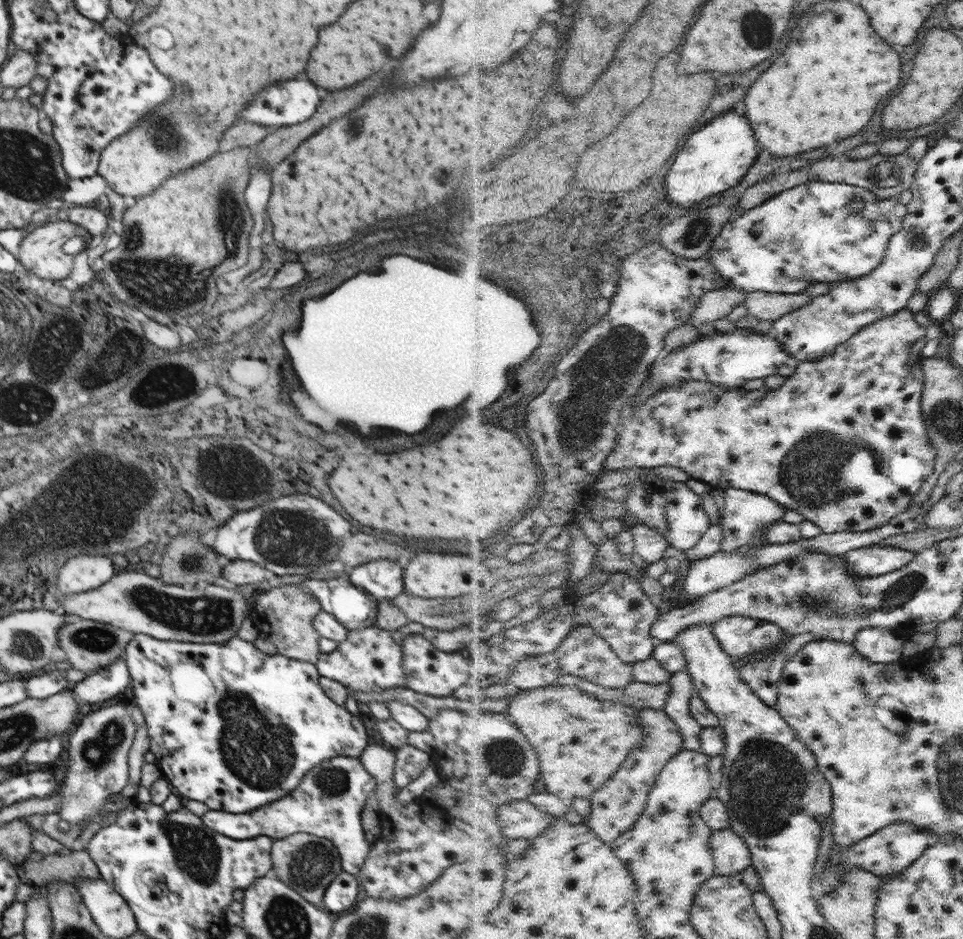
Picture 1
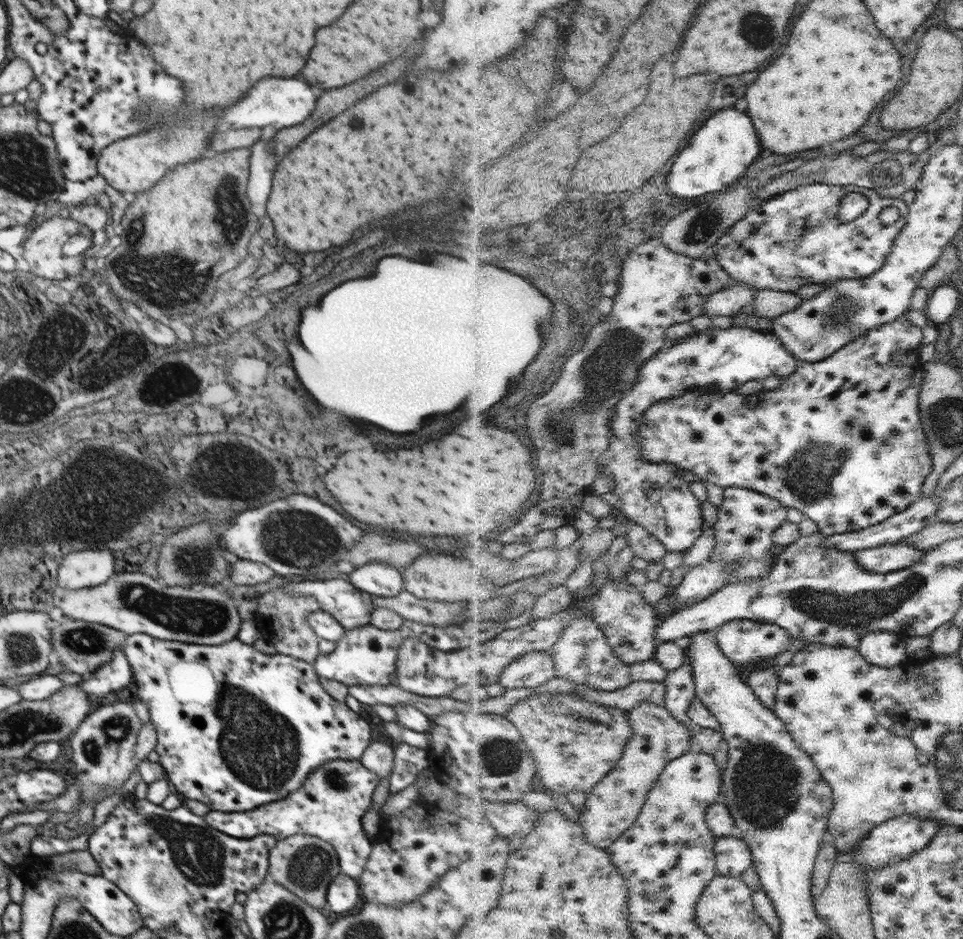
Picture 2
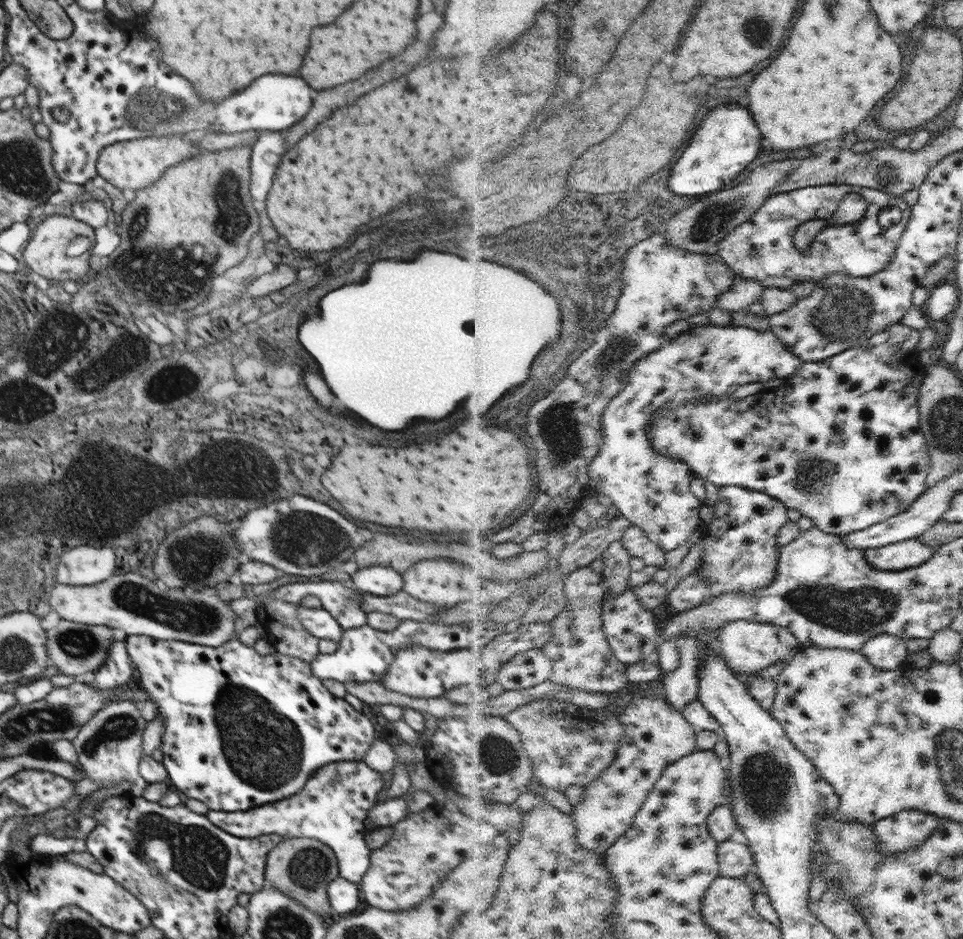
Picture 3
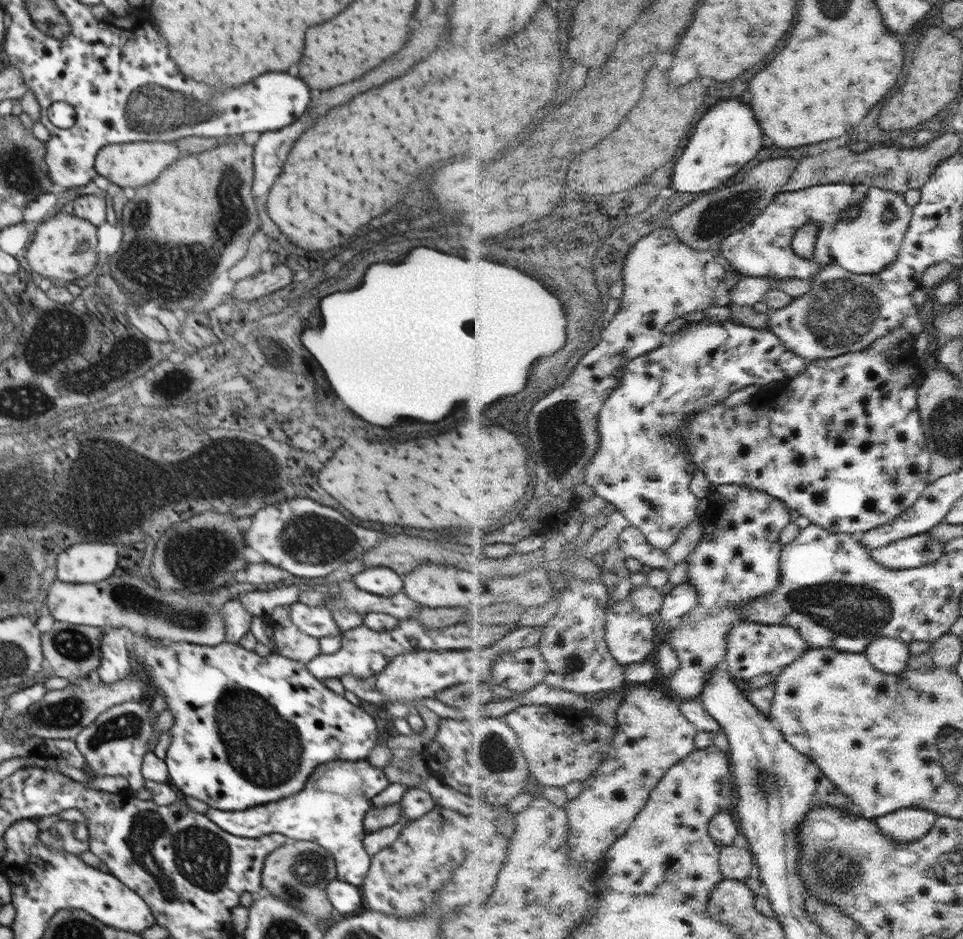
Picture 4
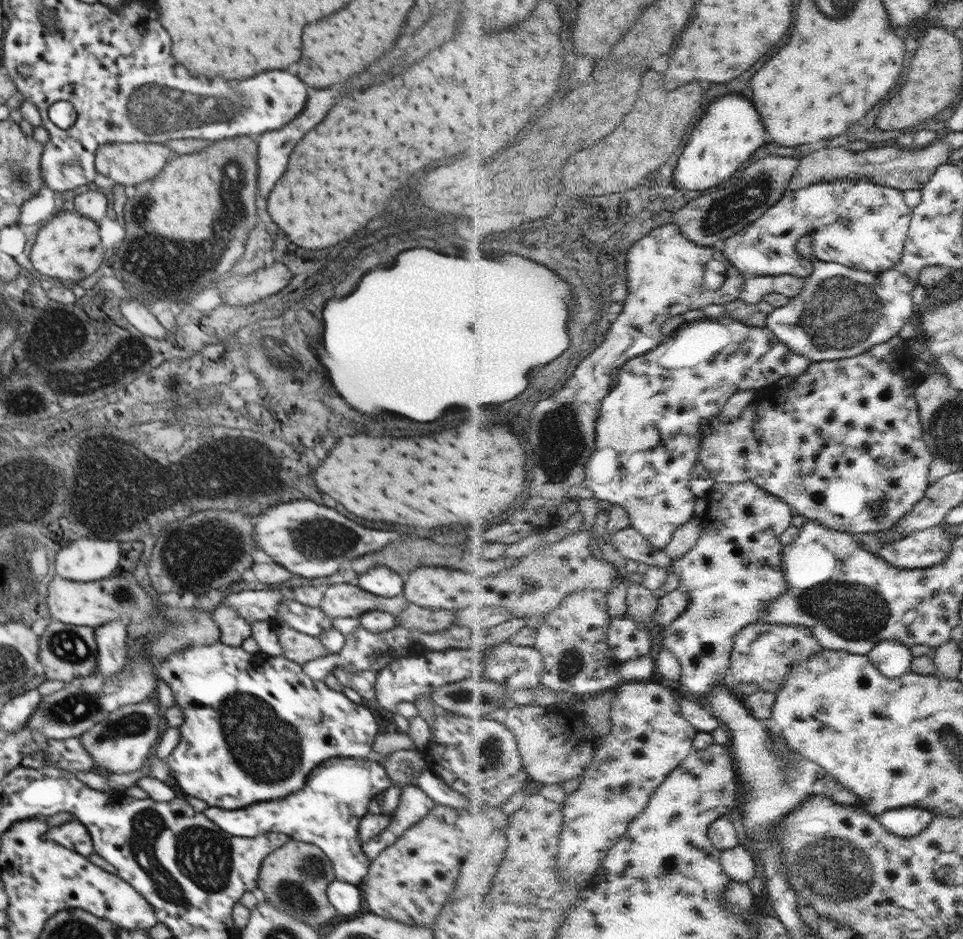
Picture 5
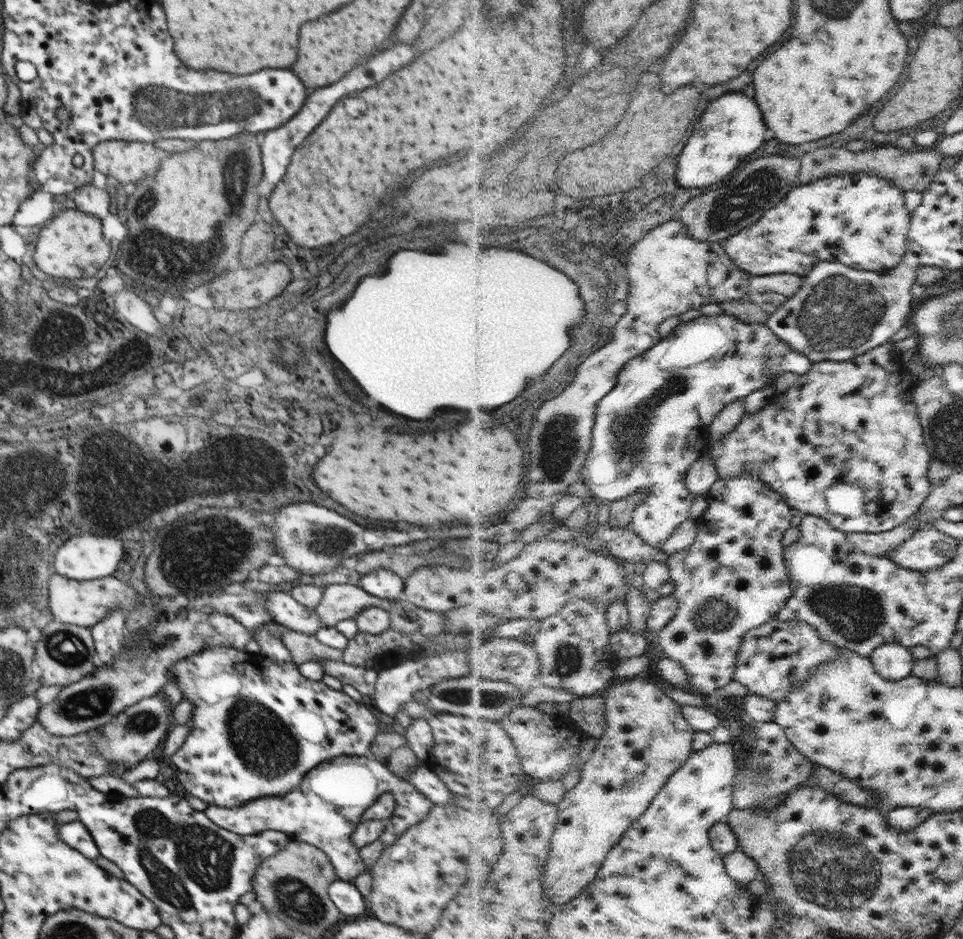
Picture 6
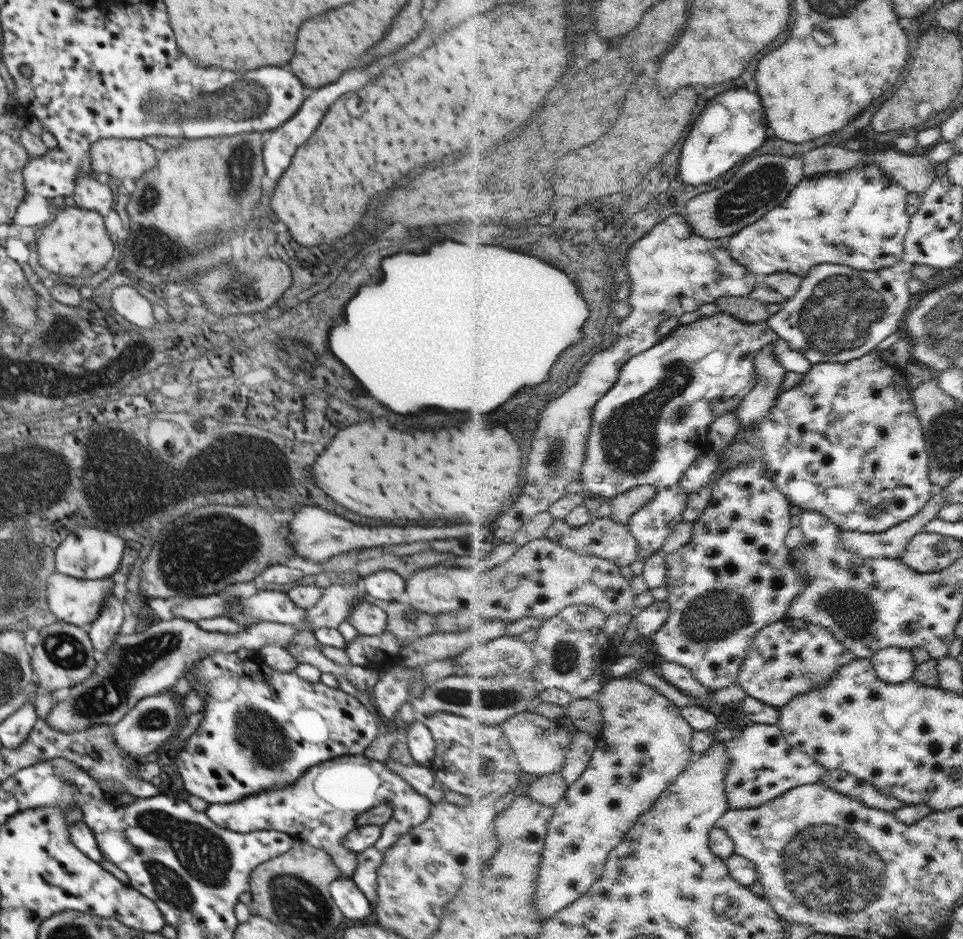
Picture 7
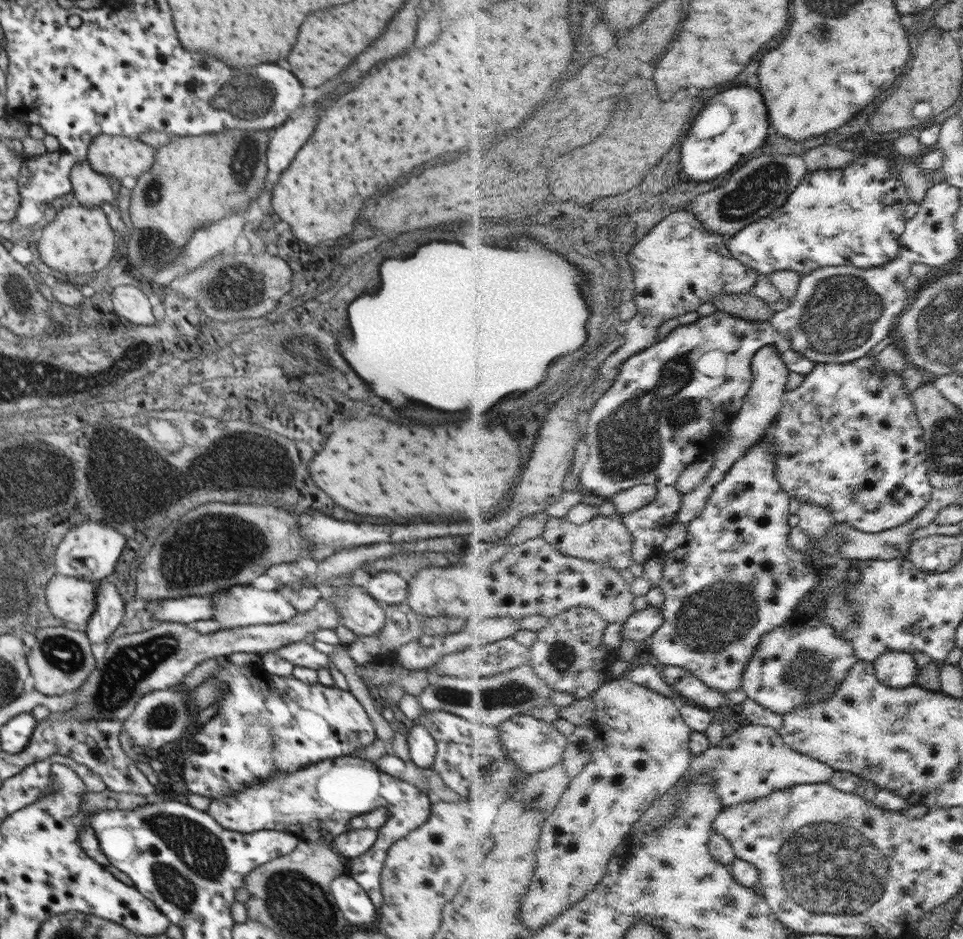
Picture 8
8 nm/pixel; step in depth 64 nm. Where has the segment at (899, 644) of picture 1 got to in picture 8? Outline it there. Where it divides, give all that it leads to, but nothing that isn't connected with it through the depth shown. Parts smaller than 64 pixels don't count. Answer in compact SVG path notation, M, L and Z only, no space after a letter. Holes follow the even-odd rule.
M892 650L882 654L875 666L881 682L894 688L907 688L916 683L918 667L914 661L914 654Z

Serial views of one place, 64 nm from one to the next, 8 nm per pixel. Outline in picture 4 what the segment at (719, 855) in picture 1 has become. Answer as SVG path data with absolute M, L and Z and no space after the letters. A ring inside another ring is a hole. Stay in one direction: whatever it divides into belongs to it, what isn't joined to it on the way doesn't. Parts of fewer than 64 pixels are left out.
M728 845L721 849L721 867L726 879L745 881L758 862L752 848Z

